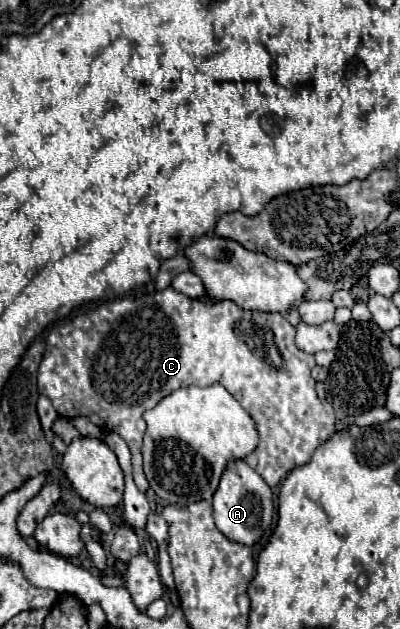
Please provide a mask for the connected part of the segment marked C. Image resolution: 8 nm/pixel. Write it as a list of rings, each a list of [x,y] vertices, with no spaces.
[[[167,287],[151,295],[135,293],[105,301],[95,309],[83,311],[71,321],[51,329],[45,343],[47,351],[39,365],[39,393],[51,399],[61,417],[87,417],[97,427],[121,435],[131,449],[133,475],[141,491],[149,489],[149,481],[143,473],[141,441],[145,427],[139,427],[139,417],[179,387],[223,383],[225,389],[255,417],[261,443],[245,457],[245,461],[269,487],[275,487],[293,467],[305,465],[311,459],[311,453],[335,433],[335,411],[315,393],[315,379],[311,377],[315,359],[295,347],[295,327],[281,313],[245,311],[233,301],[191,299],[173,287]]]

